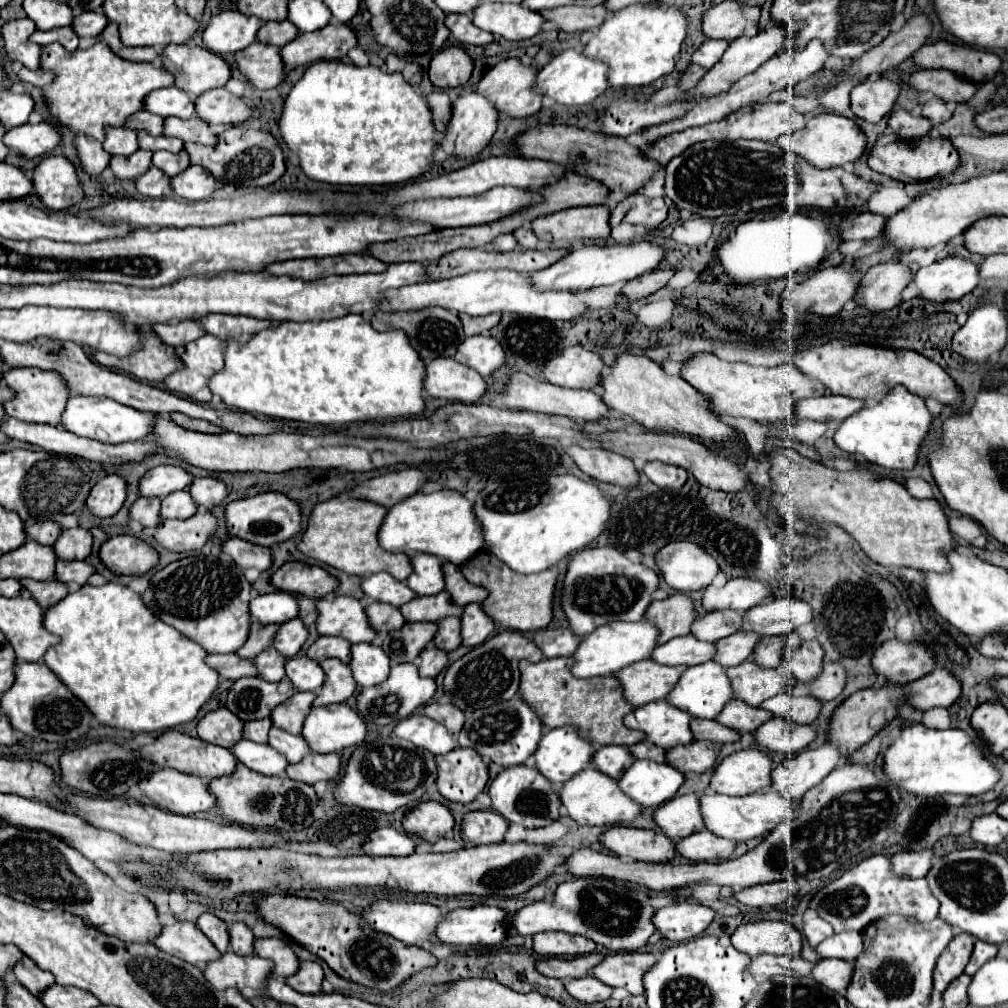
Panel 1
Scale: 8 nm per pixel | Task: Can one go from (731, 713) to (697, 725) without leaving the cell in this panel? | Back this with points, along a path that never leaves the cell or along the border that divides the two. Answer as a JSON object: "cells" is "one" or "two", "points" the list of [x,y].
{"cells":"two","points":[[716,719],[720,724],[723,724],[724,726],[727,726],[728,728],[731,728],[732,730],[736,730],[736,732],[739,732]]}

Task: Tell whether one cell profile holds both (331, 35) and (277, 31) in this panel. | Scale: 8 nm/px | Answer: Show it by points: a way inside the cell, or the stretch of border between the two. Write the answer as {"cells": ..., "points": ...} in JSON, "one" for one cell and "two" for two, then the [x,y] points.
{"cells":"two","points":[[280,48],[288,44],[288,42],[292,42],[292,40],[295,40],[296,36],[298,36],[299,33]]}

